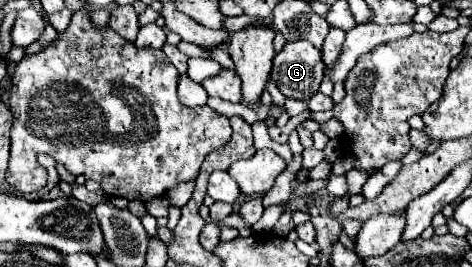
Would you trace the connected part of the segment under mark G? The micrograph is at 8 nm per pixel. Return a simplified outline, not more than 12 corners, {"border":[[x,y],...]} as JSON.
{"border":[[293,41],[273,59],[271,79],[309,101],[325,75],[321,49]]}

